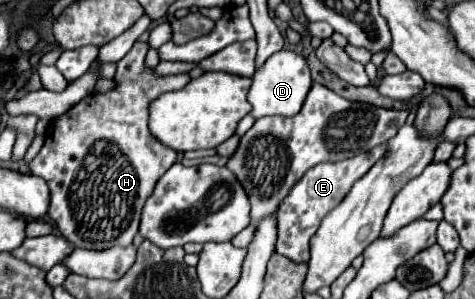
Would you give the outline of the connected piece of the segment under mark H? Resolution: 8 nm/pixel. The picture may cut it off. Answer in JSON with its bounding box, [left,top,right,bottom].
[30,41,190,249]

